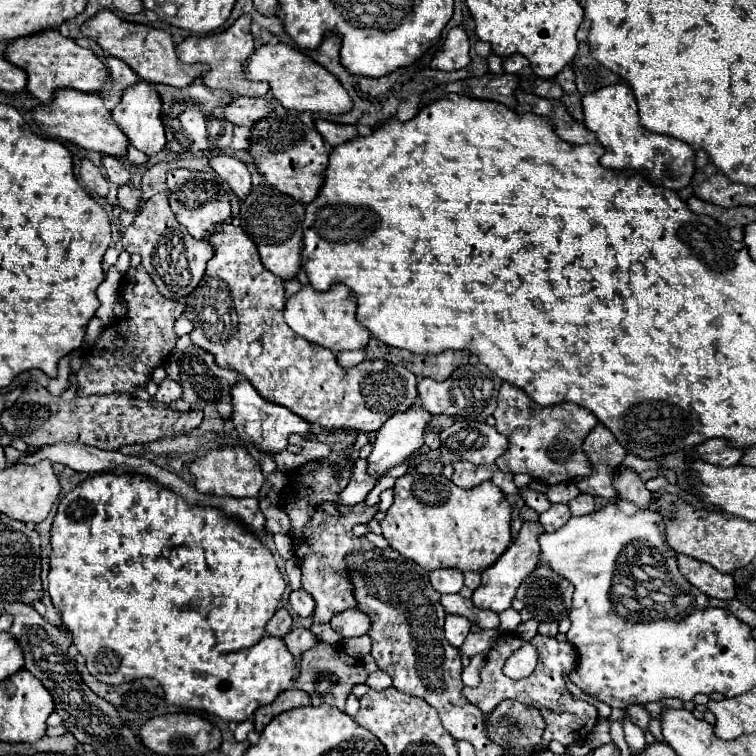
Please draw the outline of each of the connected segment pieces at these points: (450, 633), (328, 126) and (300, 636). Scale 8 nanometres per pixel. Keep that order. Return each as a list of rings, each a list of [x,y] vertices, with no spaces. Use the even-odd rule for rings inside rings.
[[[446,615],[444,631],[446,631],[448,643],[454,647],[460,647],[464,643],[466,635],[470,633],[470,621],[460,617],[460,615]]]
[[[316,121],[316,131],[324,137],[324,141],[330,147],[338,147],[338,145],[348,143],[354,137],[358,137],[356,125],[336,125],[330,121]]]
[[[298,627],[298,629],[292,629],[292,631],[284,637],[284,643],[286,643],[286,647],[290,649],[290,653],[294,655],[294,659],[300,661],[300,655],[302,655],[304,651],[308,651],[312,645],[316,645],[318,639],[314,637],[312,631],[308,631],[308,629],[304,629],[304,627]]]

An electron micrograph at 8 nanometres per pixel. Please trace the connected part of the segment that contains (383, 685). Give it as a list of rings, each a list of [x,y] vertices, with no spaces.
[[[376,671],[376,673],[372,673],[370,677],[368,677],[368,683],[366,683],[370,689],[374,689],[374,691],[384,691],[384,689],[388,689],[388,687],[392,687],[392,679],[384,673],[384,671]]]

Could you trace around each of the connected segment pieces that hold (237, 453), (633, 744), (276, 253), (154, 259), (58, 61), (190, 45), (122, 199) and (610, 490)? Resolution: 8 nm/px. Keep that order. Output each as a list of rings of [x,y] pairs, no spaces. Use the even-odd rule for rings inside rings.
[[[244,445],[238,447],[218,447],[210,449],[202,457],[194,459],[190,463],[190,473],[194,475],[194,485],[200,493],[206,495],[230,495],[230,497],[258,497],[258,491],[262,483],[266,481],[258,461],[250,455],[250,451]]]
[[[629,719],[626,720],[626,723],[622,721],[622,725],[624,725],[624,733],[626,733],[626,741],[628,741],[628,745],[630,745],[630,749],[632,749],[632,753],[636,755],[636,753],[640,753],[644,747],[646,747],[645,741],[645,731],[640,731],[632,721]]]
[[[256,185],[250,189],[248,197],[240,205],[240,225],[248,237],[256,243],[262,263],[282,279],[298,275],[302,265],[302,221],[304,221],[304,203],[294,197],[280,193],[272,185]]]
[[[158,193],[142,205],[134,223],[126,229],[122,243],[128,253],[140,253],[144,269],[152,275],[160,295],[164,295],[166,299],[182,299],[182,297],[190,295],[196,289],[196,285],[200,283],[200,279],[206,271],[206,263],[214,255],[214,249],[208,241],[204,241],[204,239],[196,241],[186,231],[186,227],[182,227],[176,221],[176,217],[168,205],[168,193]]]
[[[48,31],[48,35],[30,35],[30,39],[14,39],[12,43],[8,43],[4,55],[10,63],[28,73],[26,89],[42,103],[52,103],[52,95],[58,89],[98,93],[108,79],[108,69],[102,69],[102,61],[90,49],[76,45],[70,37],[62,37],[60,31]]]
[[[242,15],[232,27],[228,27],[226,31],[220,31],[220,33],[214,33],[214,35],[206,35],[206,37],[186,37],[178,47],[176,47],[176,53],[180,57],[180,61],[188,63],[188,59],[192,57],[194,61],[190,63],[196,63],[196,61],[202,61],[202,63],[208,63],[210,65],[210,71],[208,75],[204,75],[204,83],[210,87],[210,89],[226,89],[230,91],[234,97],[264,97],[268,91],[270,91],[270,85],[268,83],[256,83],[256,81],[250,81],[246,79],[244,75],[244,61],[254,53],[254,37],[250,33],[250,23],[252,23],[252,17],[250,15]]]
[[[122,185],[118,187],[118,203],[120,207],[124,207],[126,211],[134,211],[140,203],[140,189],[136,187],[128,187],[128,185]]]
[[[598,423],[584,439],[582,451],[588,455],[592,469],[590,475],[576,479],[576,487],[582,493],[616,499],[618,491],[612,485],[612,473],[626,457],[624,447],[620,447],[614,435],[604,425]]]

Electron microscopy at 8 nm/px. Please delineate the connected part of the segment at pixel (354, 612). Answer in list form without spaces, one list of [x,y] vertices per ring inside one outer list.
[[[348,609],[348,611],[336,613],[330,619],[330,627],[336,633],[340,633],[344,639],[346,637],[360,637],[360,635],[368,633],[370,625],[372,625],[372,621],[368,619],[368,615],[358,611],[358,609]]]

